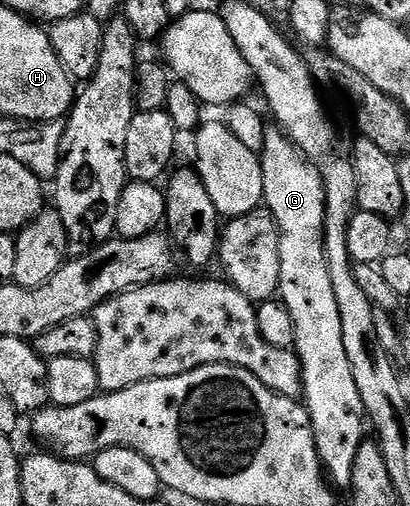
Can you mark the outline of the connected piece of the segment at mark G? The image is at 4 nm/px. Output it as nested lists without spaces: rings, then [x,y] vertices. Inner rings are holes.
[[[281,129],[267,132],[260,158],[264,206],[272,213],[280,237],[278,295],[296,329],[293,350],[302,366],[301,398],[310,415],[322,470],[335,488],[346,489],[352,481],[356,455],[364,442],[365,435],[362,434],[368,431],[368,420],[352,377],[352,365],[348,365],[348,353],[344,353],[340,309],[336,309],[336,293],[332,293],[332,277],[328,277],[328,261],[324,253],[324,181]]]

